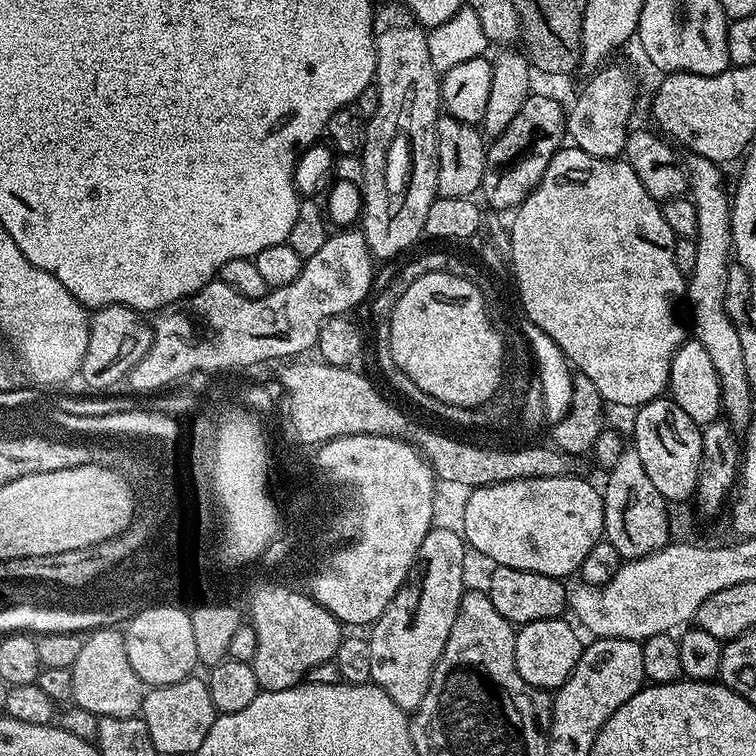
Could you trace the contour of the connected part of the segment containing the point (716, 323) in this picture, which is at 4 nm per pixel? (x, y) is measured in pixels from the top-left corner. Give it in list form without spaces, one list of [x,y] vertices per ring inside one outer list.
[[[689,155],[683,161],[688,173],[688,192],[698,210],[698,230],[694,237],[698,250],[698,262],[694,264],[691,276],[686,280],[686,308],[692,311],[690,332],[695,340],[710,353],[714,370],[718,370],[720,383],[720,407],[729,424],[737,430],[747,429],[754,418],[752,397],[754,391],[746,376],[745,359],[737,325],[727,313],[730,297],[726,290],[728,267],[734,263],[732,246],[732,202],[730,188],[724,185],[721,165],[710,162],[710,158]]]

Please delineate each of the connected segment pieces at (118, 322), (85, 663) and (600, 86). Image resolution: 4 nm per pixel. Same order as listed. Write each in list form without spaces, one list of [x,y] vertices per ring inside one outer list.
[[[111,304],[110,306],[106,306],[105,308],[97,308],[95,311],[91,313],[89,322],[88,322],[88,341],[86,342],[86,354],[82,358],[82,366],[80,367],[80,371],[78,373],[79,379],[84,379],[84,384],[88,388],[110,388],[106,390],[112,390],[115,384],[119,385],[121,381],[123,381],[124,377],[127,376],[128,371],[139,362],[143,356],[147,354],[150,350],[150,346],[152,345],[152,324],[149,323],[141,313],[135,312],[132,308],[127,308],[126,306],[122,306],[121,304]]]
[[[100,627],[89,631],[84,636],[84,645],[71,669],[74,674],[72,700],[75,707],[90,710],[97,718],[101,716],[126,718],[139,713],[146,685],[138,678],[138,674],[134,674],[130,658],[126,658],[123,631],[115,627]]]
[[[605,63],[589,75],[592,77],[566,112],[566,132],[571,143],[586,154],[594,154],[594,158],[607,160],[623,157],[630,131],[628,123],[632,120],[632,99],[636,96],[636,84],[631,74],[622,65],[612,63]]]

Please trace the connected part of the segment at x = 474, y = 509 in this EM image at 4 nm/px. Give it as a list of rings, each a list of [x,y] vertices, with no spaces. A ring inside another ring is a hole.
[[[577,474],[554,478],[526,478],[501,484],[473,488],[464,504],[462,535],[469,549],[481,551],[501,568],[530,570],[557,578],[579,573],[582,562],[590,550],[604,536],[604,497],[601,489]]]

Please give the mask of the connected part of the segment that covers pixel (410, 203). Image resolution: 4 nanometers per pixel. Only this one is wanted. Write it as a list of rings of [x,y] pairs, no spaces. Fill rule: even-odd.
[[[384,4],[375,9],[372,33],[376,39],[376,74],[378,110],[366,124],[364,148],[358,153],[364,171],[362,191],[362,231],[366,246],[377,261],[392,260],[416,239],[424,236],[426,214],[438,195],[438,138],[436,127],[442,115],[440,103],[441,73],[430,58],[428,32],[416,19],[415,11],[404,4]],[[404,132],[412,147],[412,173],[404,201],[392,209],[392,192],[388,189],[388,155],[396,135]]]

